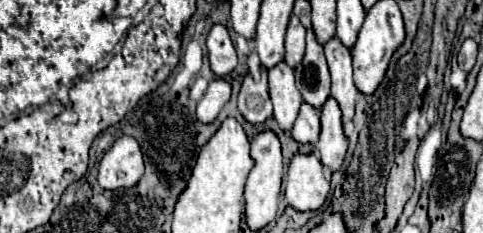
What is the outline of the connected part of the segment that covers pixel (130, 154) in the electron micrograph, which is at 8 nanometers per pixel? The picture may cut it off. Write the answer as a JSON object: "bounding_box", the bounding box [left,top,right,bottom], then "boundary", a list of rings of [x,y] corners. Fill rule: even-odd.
{"bounding_box":[99,136,143,190],"boundary":[[[121,136],[99,164],[99,184],[107,190],[135,186],[143,176],[143,154],[133,136]]]}

